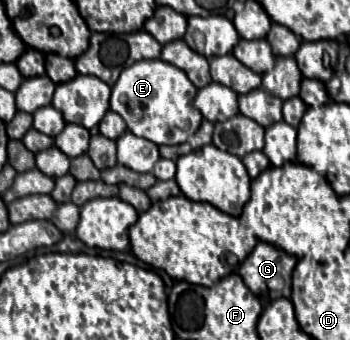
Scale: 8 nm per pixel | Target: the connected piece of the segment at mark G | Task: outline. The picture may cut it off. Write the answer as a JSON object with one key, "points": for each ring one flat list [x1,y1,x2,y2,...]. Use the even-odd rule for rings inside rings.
{"points":[[259,242,237,272,259,302,267,306,277,298,291,296,291,272,295,264,295,256,287,256,287,252]]}

